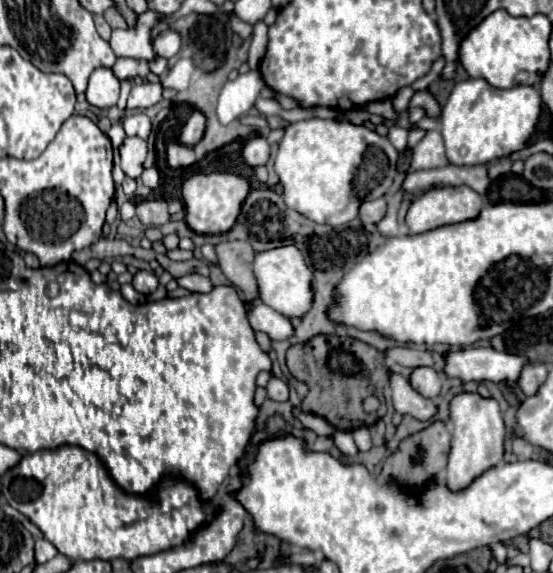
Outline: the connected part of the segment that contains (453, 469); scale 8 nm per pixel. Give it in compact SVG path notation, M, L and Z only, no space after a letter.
M460 392L450 400L450 426L452 426L452 448L444 480L452 490L468 486L484 470L502 462L504 454L504 420L494 398L484 398L478 392Z

